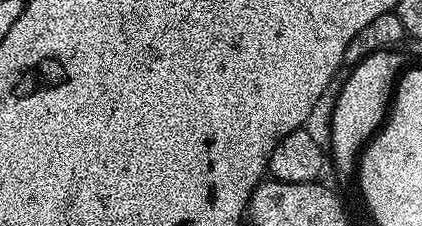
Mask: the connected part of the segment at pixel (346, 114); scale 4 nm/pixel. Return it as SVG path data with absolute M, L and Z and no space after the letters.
M392 49L377 51L363 62L354 65L337 98L331 118L329 156L332 167L334 164L335 172L341 178L351 175L352 172L354 175L360 152L386 117L400 73L401 58L398 54L398 51Z

